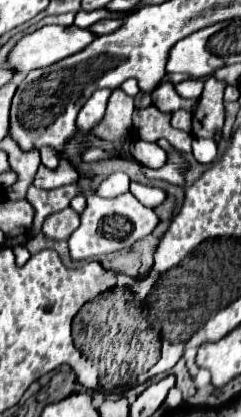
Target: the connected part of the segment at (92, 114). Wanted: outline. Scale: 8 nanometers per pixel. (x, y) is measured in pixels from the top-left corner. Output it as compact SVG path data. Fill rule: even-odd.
M100 89L90 96L90 100L84 104L84 108L82 108L80 114L78 114L78 120L76 120L76 128L78 128L78 132L86 132L86 130L90 130L96 122L102 120L110 94L112 94L112 90Z

